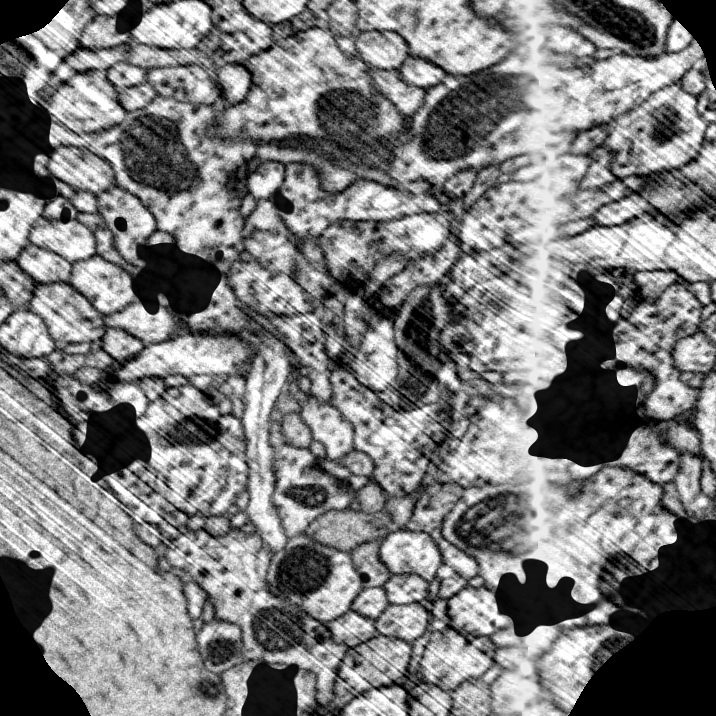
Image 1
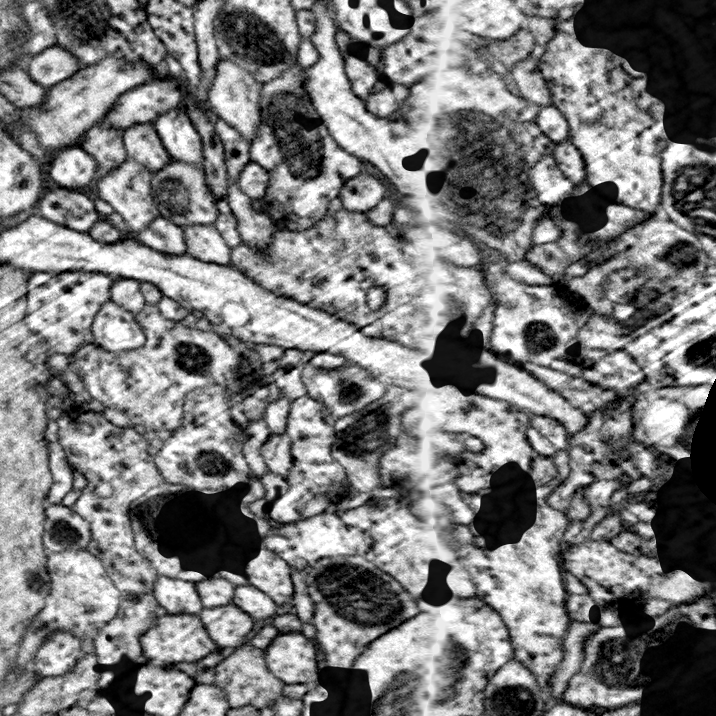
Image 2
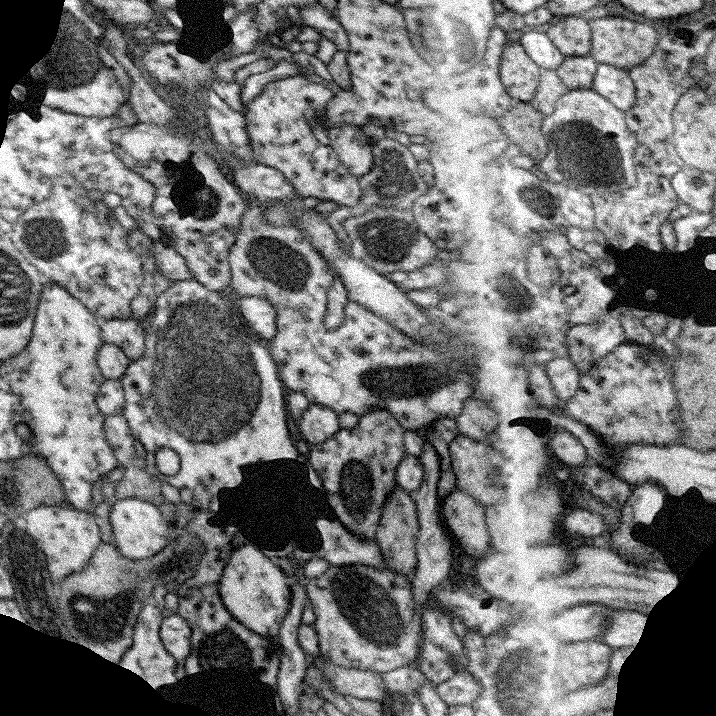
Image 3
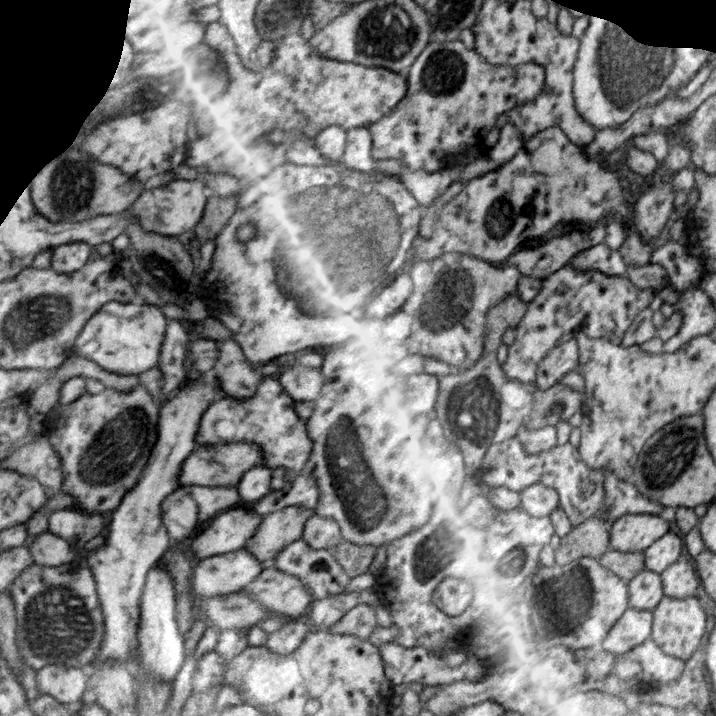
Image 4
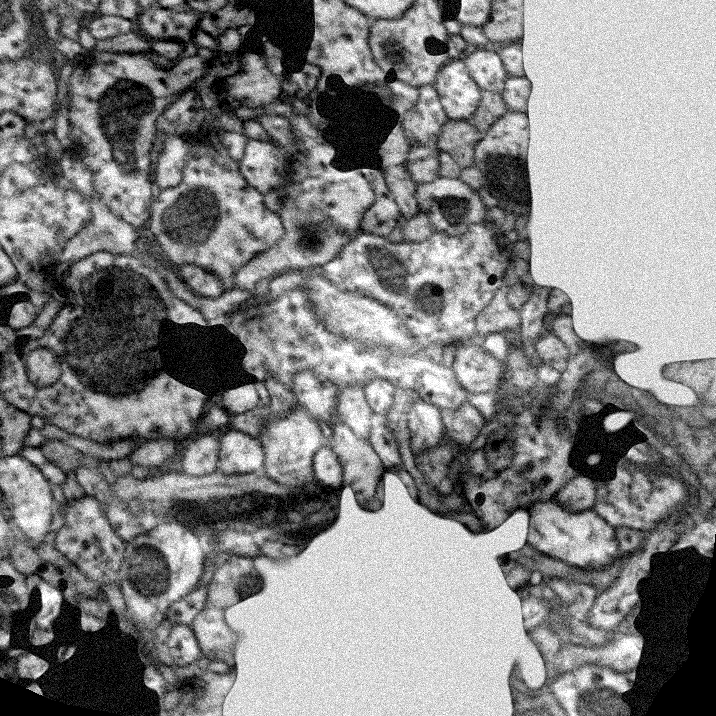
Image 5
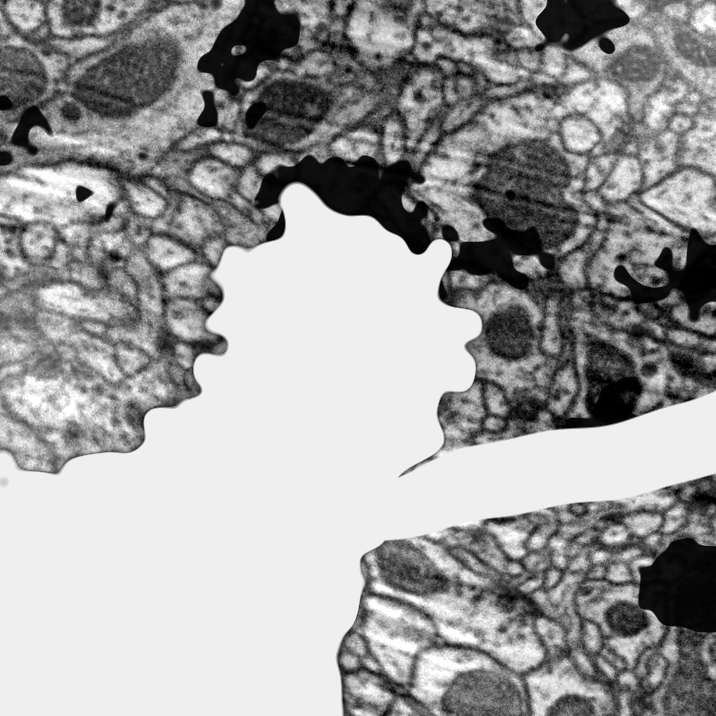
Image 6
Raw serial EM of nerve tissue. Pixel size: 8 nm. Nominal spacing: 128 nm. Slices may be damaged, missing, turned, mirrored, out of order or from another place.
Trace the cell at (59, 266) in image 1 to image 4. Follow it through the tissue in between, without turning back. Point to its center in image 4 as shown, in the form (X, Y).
(231, 572)

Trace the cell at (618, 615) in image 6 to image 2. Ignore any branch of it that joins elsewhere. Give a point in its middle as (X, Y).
(615, 580)

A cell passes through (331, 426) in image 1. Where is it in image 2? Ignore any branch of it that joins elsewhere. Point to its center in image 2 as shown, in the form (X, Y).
(276, 452)

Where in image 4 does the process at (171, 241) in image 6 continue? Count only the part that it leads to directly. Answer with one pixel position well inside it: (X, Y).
(326, 612)

